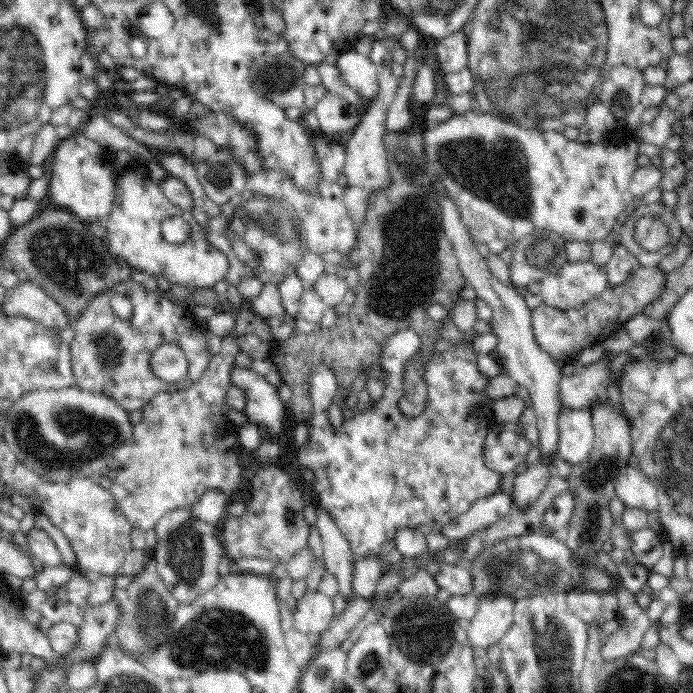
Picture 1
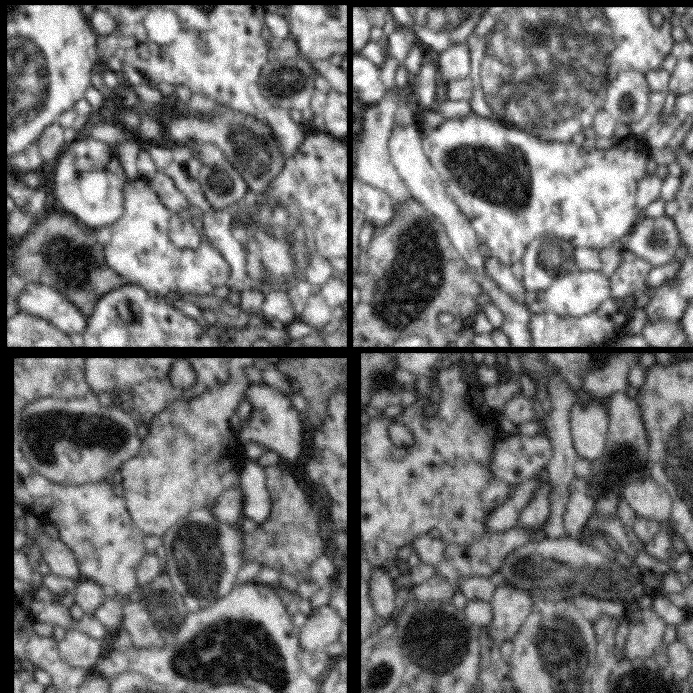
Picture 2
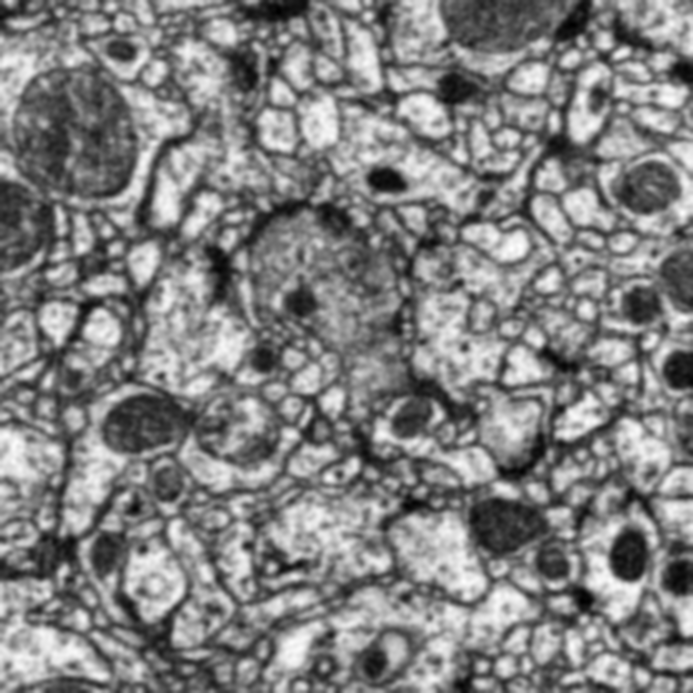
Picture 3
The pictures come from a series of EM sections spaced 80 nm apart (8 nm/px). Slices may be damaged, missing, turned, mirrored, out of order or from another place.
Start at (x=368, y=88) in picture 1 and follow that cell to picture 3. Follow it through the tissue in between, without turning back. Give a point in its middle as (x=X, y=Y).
(x=58, y=320)

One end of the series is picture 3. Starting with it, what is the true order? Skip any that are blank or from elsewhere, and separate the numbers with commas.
3, 2, 1

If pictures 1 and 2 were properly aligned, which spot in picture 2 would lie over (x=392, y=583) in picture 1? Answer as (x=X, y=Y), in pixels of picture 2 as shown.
(x=406, y=589)

